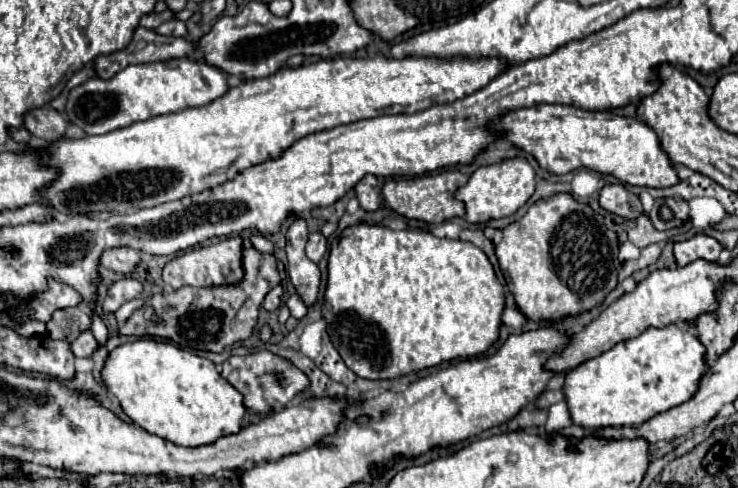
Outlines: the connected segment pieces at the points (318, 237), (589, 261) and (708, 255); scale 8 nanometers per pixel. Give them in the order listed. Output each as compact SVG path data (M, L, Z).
M314 232L308 236L308 244L306 244L306 256L312 262L318 262L326 252L326 238L320 232Z
M556 194L552 198L538 200L520 220L502 228L502 240L496 244L496 258L516 306L526 318L534 322L560 320L568 314L580 314L600 306L606 294L616 288L618 268L622 266L618 260L616 232L604 224L598 212L594 212L588 204L576 202L570 194Z
M696 234L684 242L674 244L674 256L680 266L686 266L698 258L716 262L720 252L722 252L722 244L716 238L706 234Z

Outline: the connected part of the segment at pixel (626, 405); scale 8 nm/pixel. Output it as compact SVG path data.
M670 324L666 328L648 328L640 336L618 342L610 350L602 352L596 358L590 358L570 372L566 372L566 380L562 392L566 396L570 418L576 426L582 428L602 428L602 426L638 426L650 420L654 414L666 412L682 402L688 402L698 390L698 380L706 372L704 362L706 348L702 342L690 334Z

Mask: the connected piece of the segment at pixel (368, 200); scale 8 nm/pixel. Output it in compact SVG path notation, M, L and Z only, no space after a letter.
M366 174L358 184L356 184L356 198L360 200L360 206L368 212L374 212L380 208L382 198L380 198L380 184L378 178L372 174Z

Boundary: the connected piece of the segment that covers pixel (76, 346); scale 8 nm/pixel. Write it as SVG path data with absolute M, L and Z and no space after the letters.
M84 330L84 332L72 342L72 352L74 352L76 356L88 358L96 348L98 348L98 342L94 340L94 336L92 336L90 330Z

